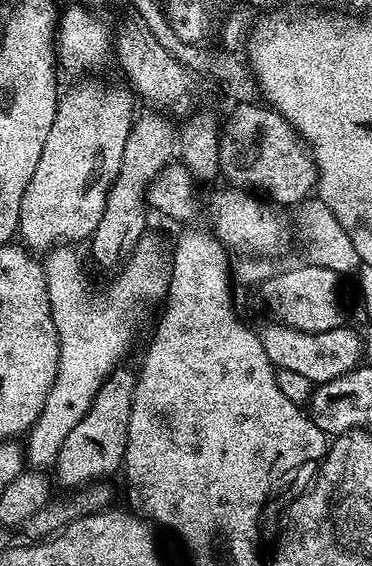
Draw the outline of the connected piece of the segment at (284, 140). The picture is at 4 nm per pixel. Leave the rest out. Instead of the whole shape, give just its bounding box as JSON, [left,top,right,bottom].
[219,103,317,207]

